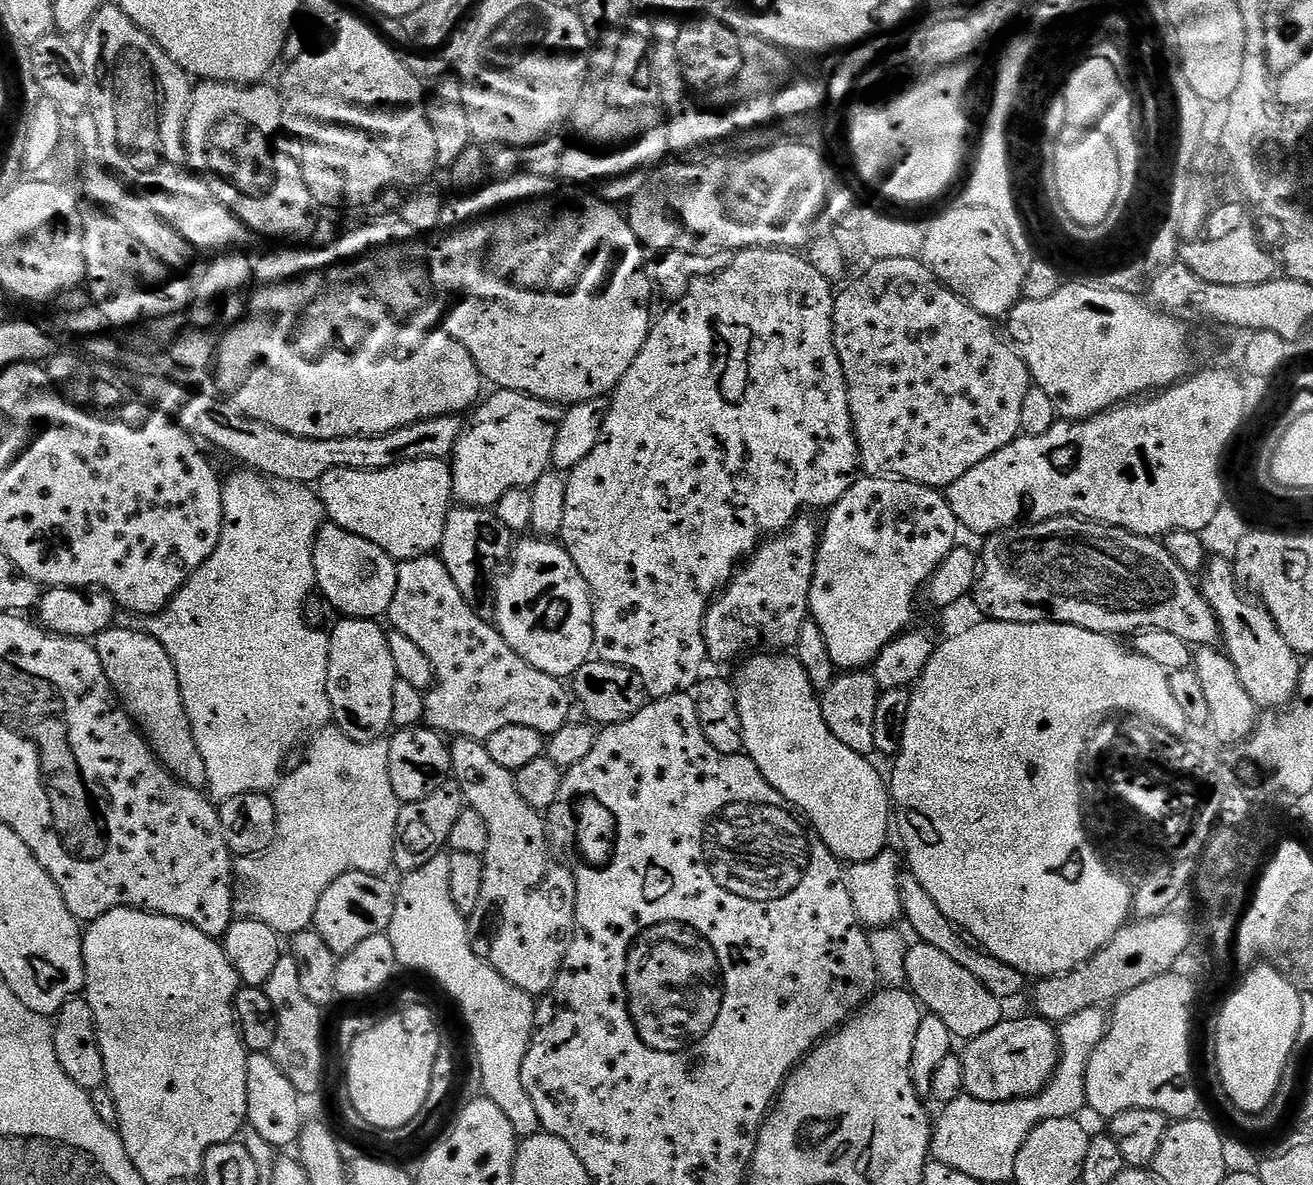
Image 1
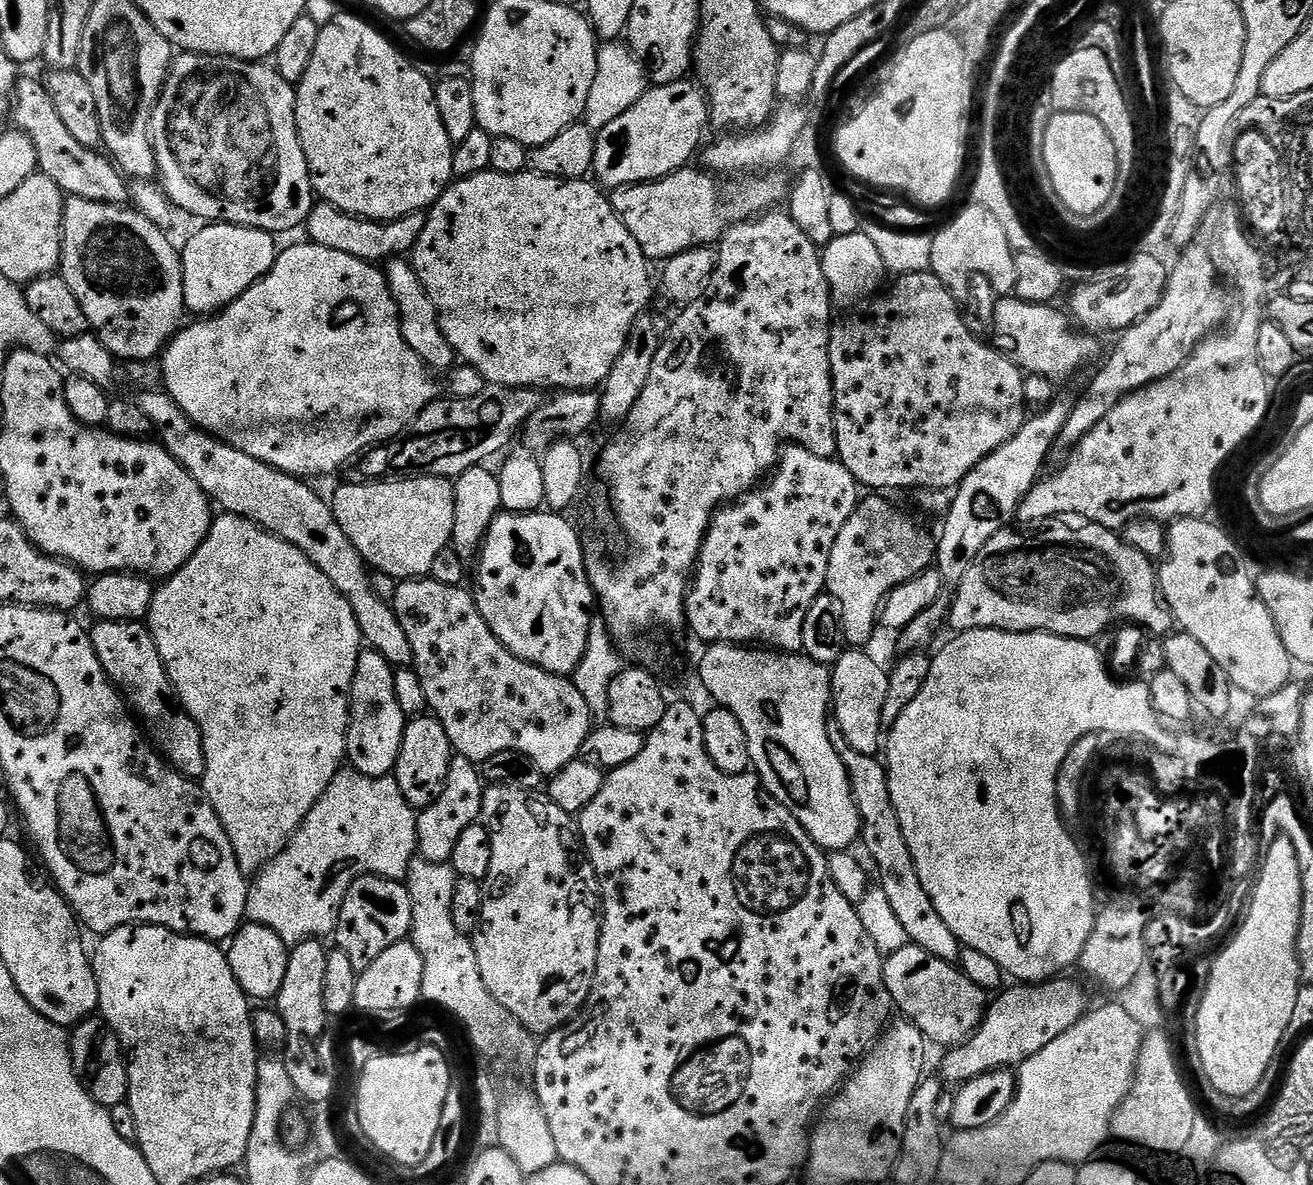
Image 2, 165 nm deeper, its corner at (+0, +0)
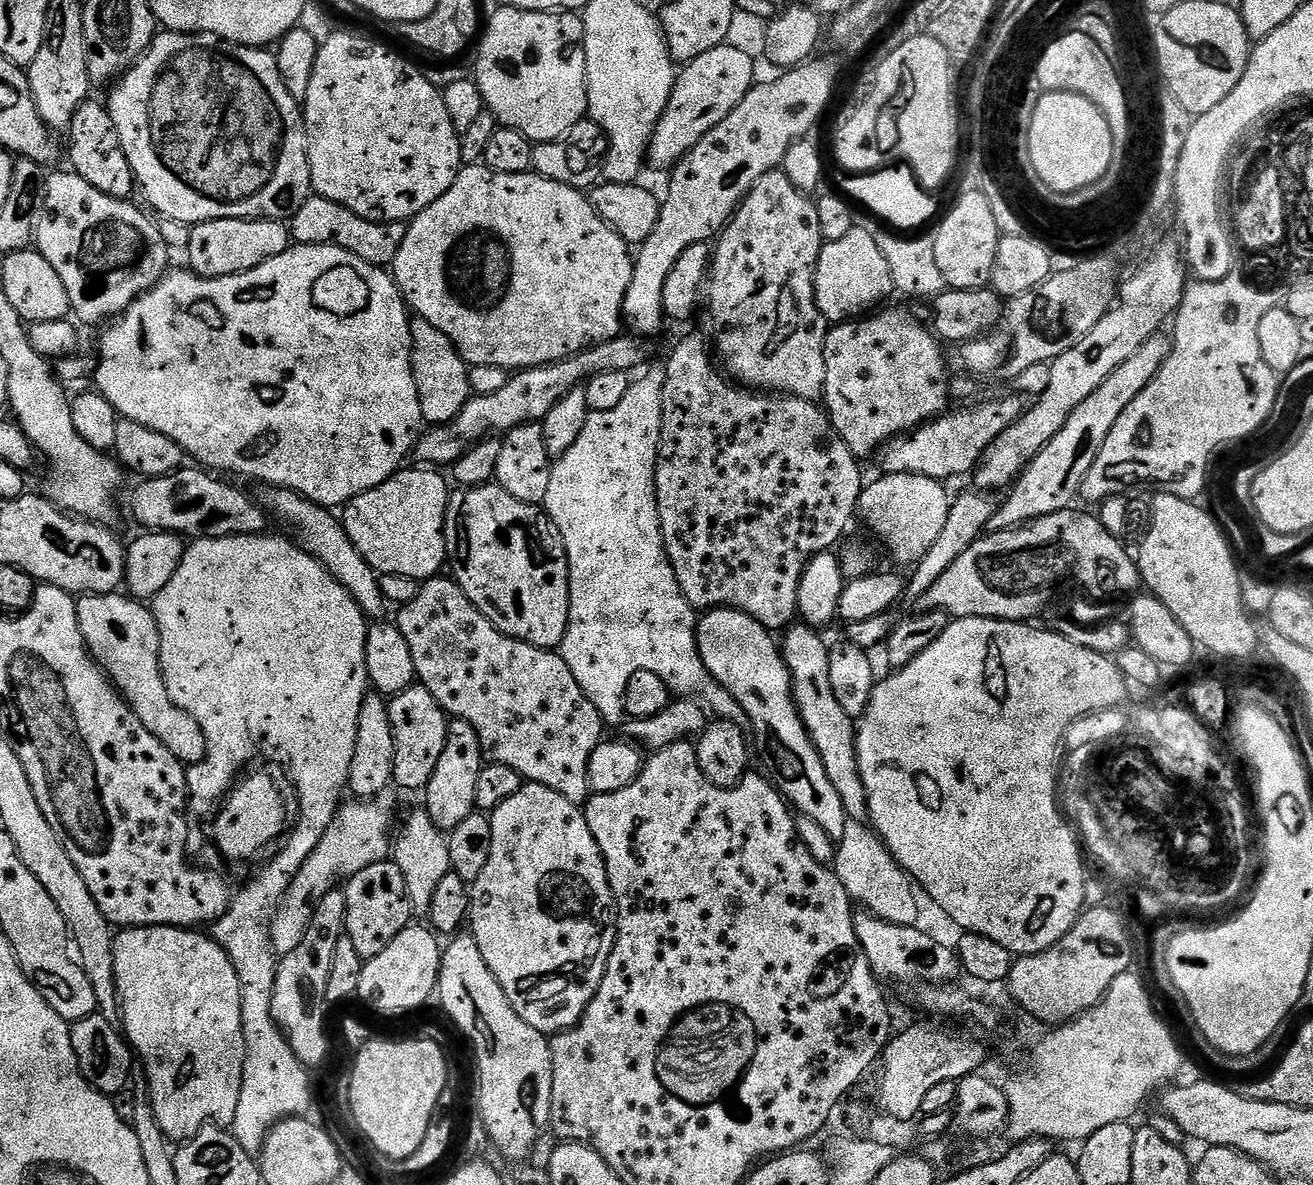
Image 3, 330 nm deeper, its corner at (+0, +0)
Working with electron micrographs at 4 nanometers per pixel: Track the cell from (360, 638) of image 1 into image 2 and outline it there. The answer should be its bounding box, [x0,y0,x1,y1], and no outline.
[342,650,406,776]

